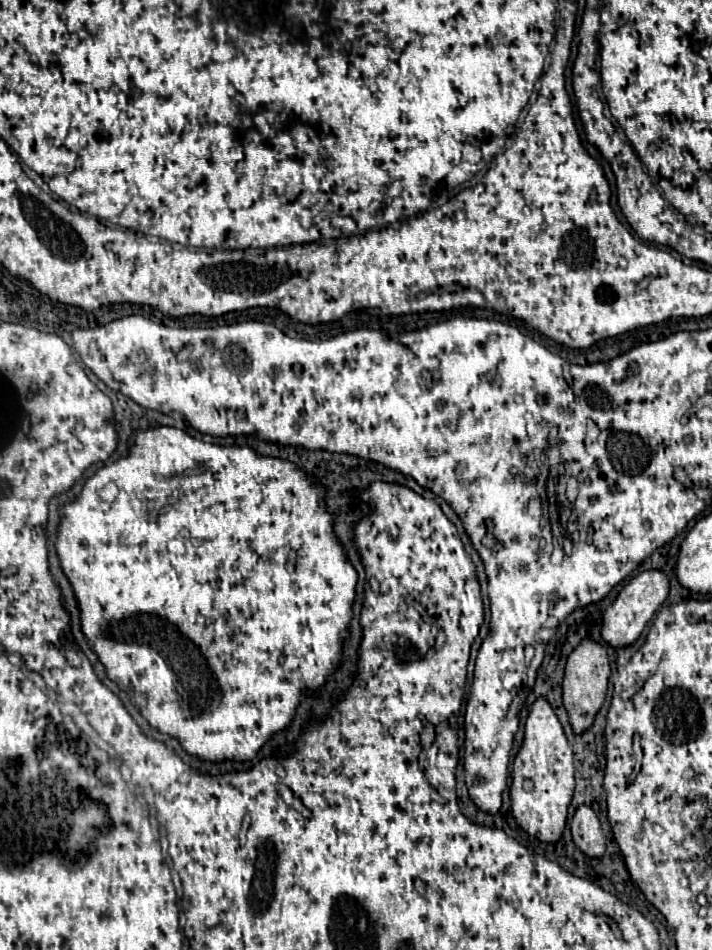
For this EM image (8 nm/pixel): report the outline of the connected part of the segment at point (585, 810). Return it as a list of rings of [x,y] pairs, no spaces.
[[[588,804],[578,806],[572,818],[572,838],[574,844],[590,858],[600,858],[606,850],[600,820]]]

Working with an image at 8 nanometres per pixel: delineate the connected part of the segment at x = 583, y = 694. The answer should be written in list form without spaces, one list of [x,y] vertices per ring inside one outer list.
[[[586,638],[568,656],[562,690],[564,690],[564,708],[568,710],[570,724],[572,724],[576,734],[580,734],[580,732],[584,732],[586,728],[592,726],[594,716],[596,716],[596,712],[600,710],[600,706],[604,704],[604,698],[606,698],[608,676],[610,676],[610,662],[608,662],[606,648],[602,644]]]

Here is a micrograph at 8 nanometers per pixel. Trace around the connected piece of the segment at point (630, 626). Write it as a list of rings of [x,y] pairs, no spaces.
[[[644,570],[638,576],[634,576],[616,596],[616,600],[606,608],[604,622],[602,622],[602,638],[604,642],[622,648],[630,646],[638,636],[642,634],[648,620],[654,616],[654,612],[664,604],[668,598],[668,578],[662,570]]]

